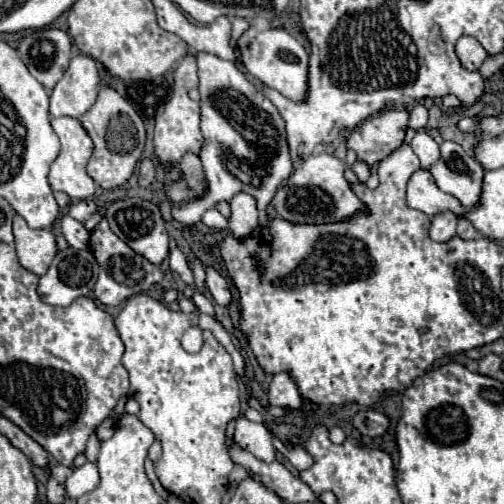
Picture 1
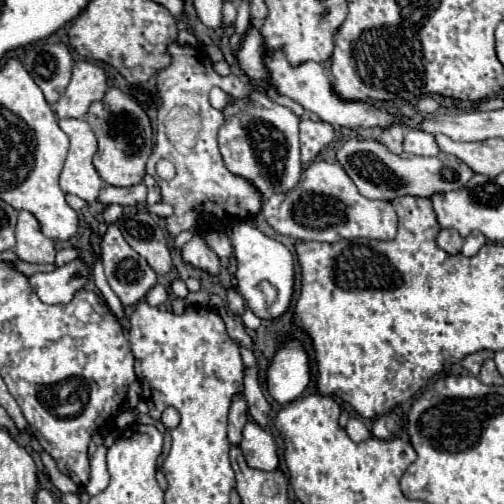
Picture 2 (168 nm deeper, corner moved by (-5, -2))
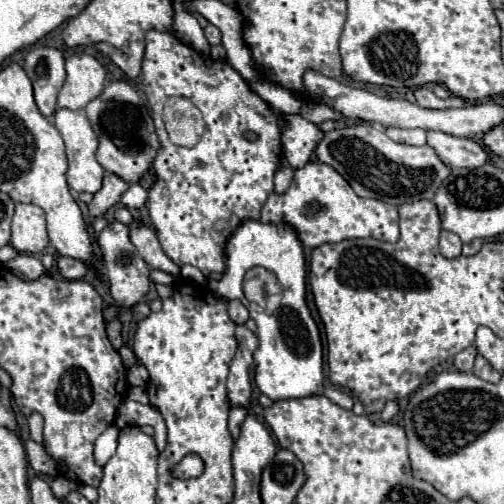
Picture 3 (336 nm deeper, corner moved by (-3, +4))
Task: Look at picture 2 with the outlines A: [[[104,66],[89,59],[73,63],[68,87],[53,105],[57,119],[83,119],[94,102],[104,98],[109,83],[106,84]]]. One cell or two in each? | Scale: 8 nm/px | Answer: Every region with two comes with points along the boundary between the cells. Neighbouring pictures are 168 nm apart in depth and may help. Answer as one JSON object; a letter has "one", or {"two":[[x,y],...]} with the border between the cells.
{"A":"one"}

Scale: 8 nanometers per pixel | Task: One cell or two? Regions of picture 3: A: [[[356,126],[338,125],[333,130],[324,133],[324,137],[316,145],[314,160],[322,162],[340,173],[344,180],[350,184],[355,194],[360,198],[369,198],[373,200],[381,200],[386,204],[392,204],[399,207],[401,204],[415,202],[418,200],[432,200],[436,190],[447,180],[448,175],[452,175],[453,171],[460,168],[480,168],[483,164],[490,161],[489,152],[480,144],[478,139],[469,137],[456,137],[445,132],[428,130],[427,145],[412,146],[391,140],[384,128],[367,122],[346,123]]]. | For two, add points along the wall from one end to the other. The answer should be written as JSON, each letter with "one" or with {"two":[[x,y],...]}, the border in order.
{"A":{"two":[[427,145],[439,158],[453,170]]}}

